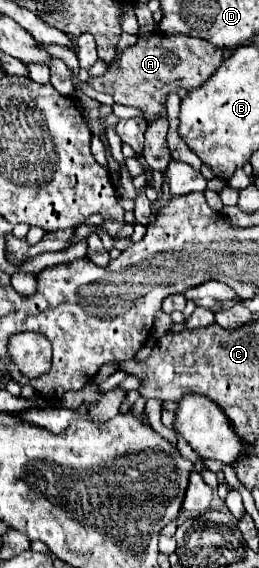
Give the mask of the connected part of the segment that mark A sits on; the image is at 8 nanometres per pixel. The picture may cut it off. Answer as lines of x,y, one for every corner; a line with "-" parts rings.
154,32
146,38
144,36
138,36
138,38
140,40
134,46
130,46
122,52
120,60
115,65
108,66
109,68
103,76
90,77
89,85
98,92
110,94
114,98
114,102
118,102
118,104
138,108
148,122
154,122
164,114
164,104
166,104
168,94
178,92
180,88
184,88
188,92
200,88
200,84
204,84
222,64
222,52
218,52
218,48
214,48
210,42
200,40
200,38
192,38
186,34
164,34
164,32

